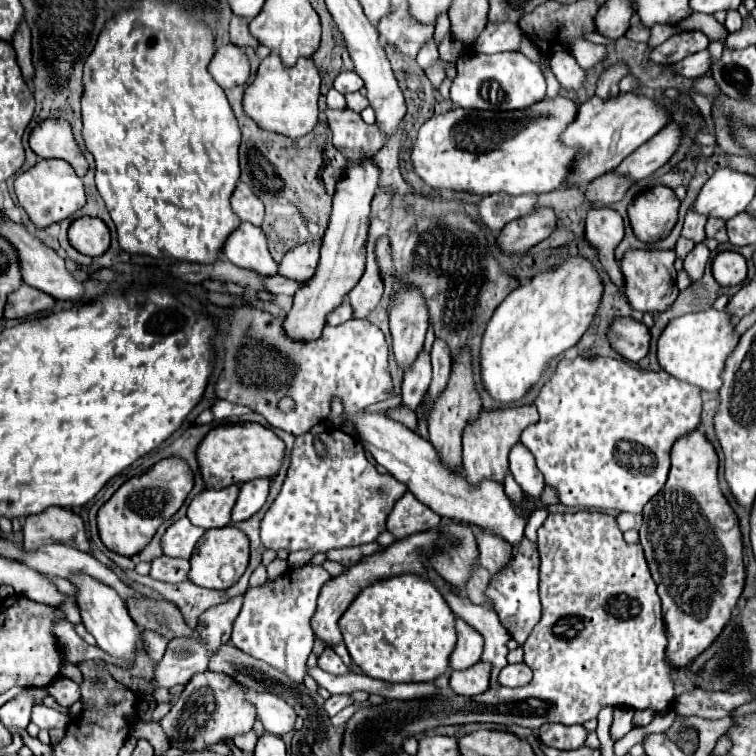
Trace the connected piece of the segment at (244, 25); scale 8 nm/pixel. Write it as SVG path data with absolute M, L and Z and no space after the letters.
M236 17L230 21L230 41L234 41L240 47L256 47L258 39L254 39L254 35L248 29L248 21L244 17Z

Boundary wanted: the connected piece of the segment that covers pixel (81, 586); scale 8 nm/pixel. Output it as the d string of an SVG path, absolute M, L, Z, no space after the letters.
M72 575L70 581L78 587L78 609L84 621L84 627L88 629L88 633L94 635L96 645L108 653L110 657L116 659L124 659L126 663L122 665L124 669L134 667L134 659L136 659L136 651L138 651L138 641L140 641L140 633L136 631L136 623L130 619L126 603L118 597L118 593L102 583L98 583L96 579L90 579L88 575Z

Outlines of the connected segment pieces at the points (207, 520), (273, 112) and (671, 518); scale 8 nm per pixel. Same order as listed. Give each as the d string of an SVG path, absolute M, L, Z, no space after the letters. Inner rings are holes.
M240 485L226 489L204 489L188 507L188 519L202 529L220 529L230 523L232 507L238 499Z
M270 53L244 93L244 111L262 129L282 133L286 137L302 137L310 133L318 123L318 97L320 97L320 73L310 57L300 57L294 67L282 63L278 53Z
M700 429L690 431L690 435L686 433L678 437L678 441L674 443L668 481L662 487L662 491L654 495L644 507L644 521L640 527L640 545L644 547L644 555L646 555L652 579L656 581L658 595L662 599L662 613L664 613L664 623L668 631L666 657L672 659L674 669L678 669L690 663L690 659L704 653L712 645L712 641L722 633L744 589L744 559L742 559L744 547L742 547L738 517L718 487L716 449Z

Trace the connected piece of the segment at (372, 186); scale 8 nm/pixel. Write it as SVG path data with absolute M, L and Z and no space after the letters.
M362 159L358 163L350 163L346 169L342 181L336 185L334 201L332 201L332 215L330 225L326 229L326 235L322 239L320 249L320 263L316 267L316 273L302 289L294 295L294 305L290 313L286 315L286 335L292 339L310 341L316 339L326 325L326 315L336 309L344 295L360 281L364 273L364 261L366 261L366 233L370 227L370 201L378 189L380 183L380 169L372 159Z

